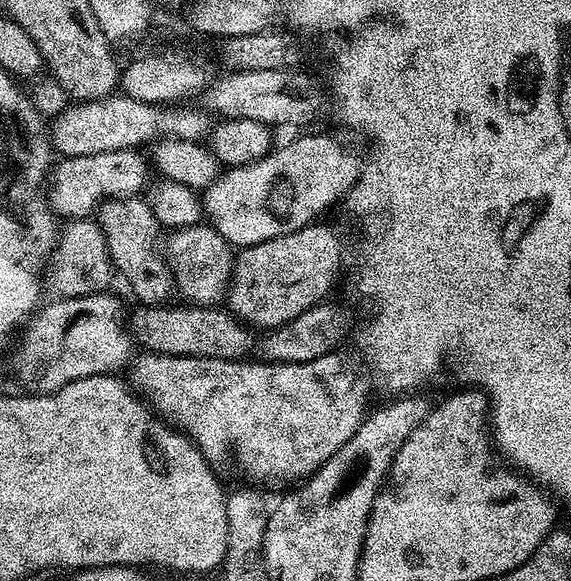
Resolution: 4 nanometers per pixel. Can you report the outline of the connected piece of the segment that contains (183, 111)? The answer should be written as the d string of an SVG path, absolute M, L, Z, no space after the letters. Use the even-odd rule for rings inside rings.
M122 94L104 96L102 100L89 100L86 102L75 102L54 117L49 124L49 139L54 151L60 157L88 156L89 154L105 154L109 150L132 150L142 149L142 144L151 146L160 140L194 140L202 141L212 131L213 120L202 107L183 108L187 106L171 107L158 104L146 104L141 101L134 101Z

